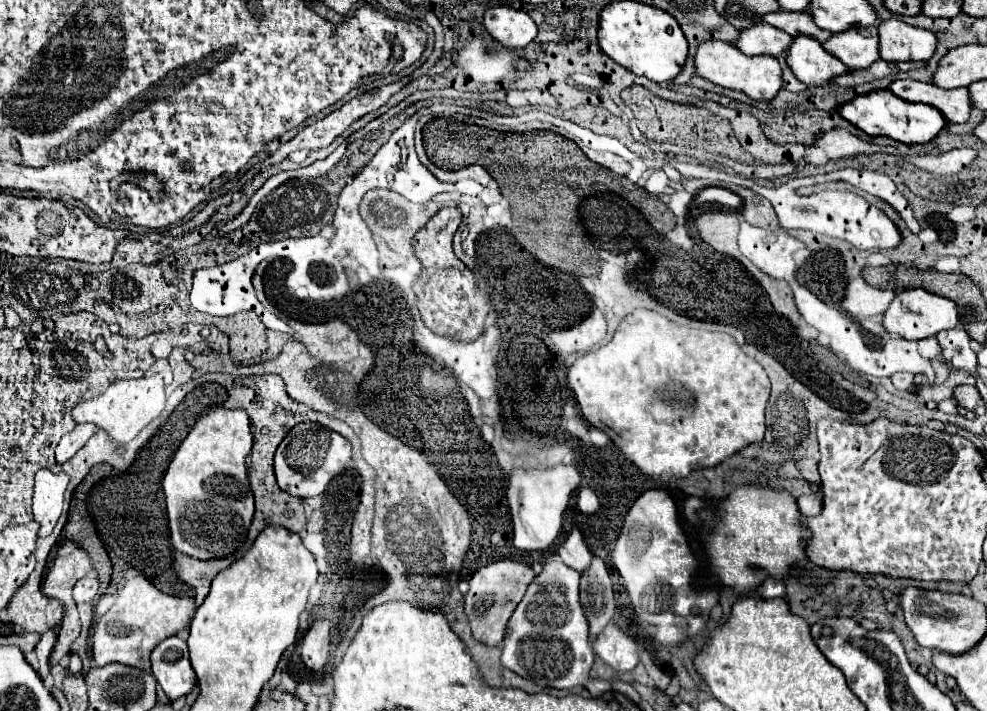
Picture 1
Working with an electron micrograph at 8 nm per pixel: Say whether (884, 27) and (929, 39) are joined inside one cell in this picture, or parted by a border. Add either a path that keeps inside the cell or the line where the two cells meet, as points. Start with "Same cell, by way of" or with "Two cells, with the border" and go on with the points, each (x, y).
Same cell, by way of (907, 33)

